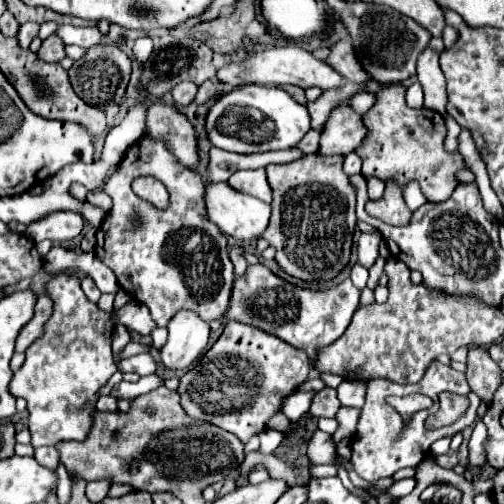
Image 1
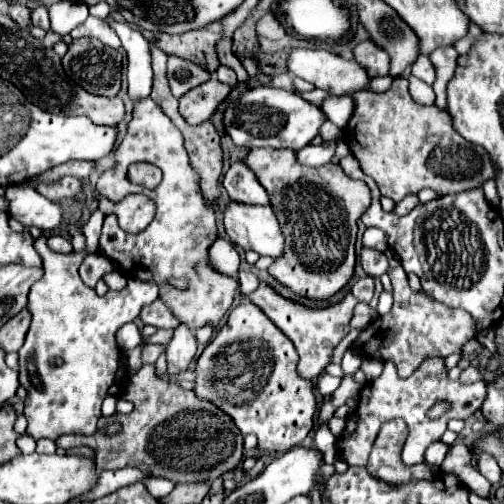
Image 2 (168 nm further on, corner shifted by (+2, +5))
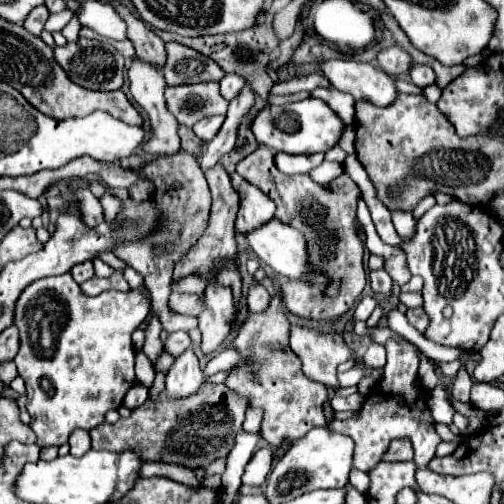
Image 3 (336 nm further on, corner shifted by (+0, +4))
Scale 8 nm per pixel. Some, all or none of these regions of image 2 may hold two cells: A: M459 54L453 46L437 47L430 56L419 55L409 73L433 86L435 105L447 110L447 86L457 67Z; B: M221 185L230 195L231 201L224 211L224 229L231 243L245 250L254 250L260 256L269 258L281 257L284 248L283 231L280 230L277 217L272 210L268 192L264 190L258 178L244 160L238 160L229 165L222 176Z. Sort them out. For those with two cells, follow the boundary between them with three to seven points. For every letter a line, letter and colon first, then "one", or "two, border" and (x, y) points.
A: two, border (429, 56), (429, 60), (435, 68), (435, 81), (433, 85)
B: two, border (231, 200), (248, 202), (255, 205), (269, 204)

